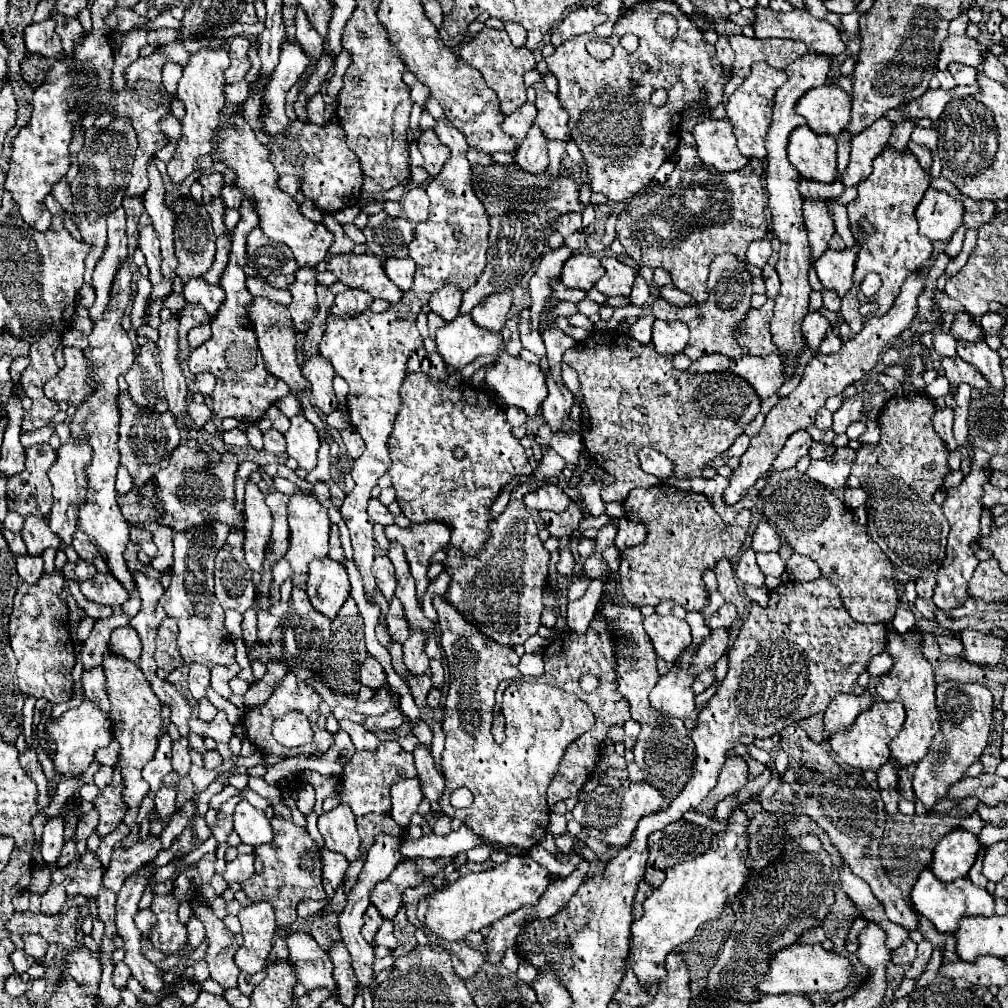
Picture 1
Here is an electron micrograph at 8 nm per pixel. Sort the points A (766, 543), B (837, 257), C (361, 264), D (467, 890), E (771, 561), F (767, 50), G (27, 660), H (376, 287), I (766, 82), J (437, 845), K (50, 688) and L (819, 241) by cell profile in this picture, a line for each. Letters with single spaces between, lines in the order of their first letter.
A
B
C H
D
E
F
G K
I
J
L

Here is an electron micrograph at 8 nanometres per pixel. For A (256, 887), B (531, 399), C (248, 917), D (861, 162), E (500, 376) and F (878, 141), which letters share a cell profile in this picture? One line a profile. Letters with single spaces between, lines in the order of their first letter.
A
B E
C
D F

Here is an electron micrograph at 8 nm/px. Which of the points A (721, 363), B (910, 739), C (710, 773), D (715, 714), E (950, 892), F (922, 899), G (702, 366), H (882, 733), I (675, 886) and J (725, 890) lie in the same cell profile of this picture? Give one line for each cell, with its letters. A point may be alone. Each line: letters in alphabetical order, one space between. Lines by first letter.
A G
B
C D
E F
H
I J

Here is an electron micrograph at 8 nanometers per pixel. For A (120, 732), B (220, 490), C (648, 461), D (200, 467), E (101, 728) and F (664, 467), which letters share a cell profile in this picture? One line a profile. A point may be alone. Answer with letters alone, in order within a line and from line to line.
A
B D
C F
E

